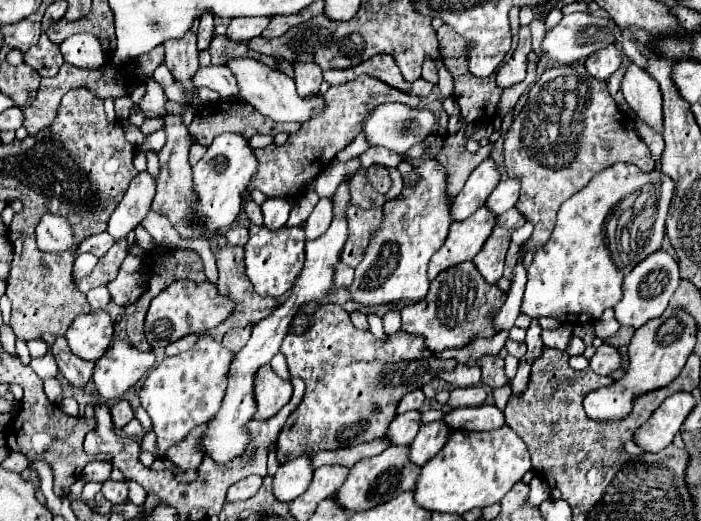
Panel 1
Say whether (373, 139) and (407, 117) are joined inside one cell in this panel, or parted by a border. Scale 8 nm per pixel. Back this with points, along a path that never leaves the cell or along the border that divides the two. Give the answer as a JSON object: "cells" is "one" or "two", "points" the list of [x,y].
{"cells":"one","points":[[388,122]]}

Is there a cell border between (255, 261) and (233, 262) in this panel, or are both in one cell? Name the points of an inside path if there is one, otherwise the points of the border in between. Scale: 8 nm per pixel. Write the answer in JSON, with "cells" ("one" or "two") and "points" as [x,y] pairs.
{"cells":"two","points":[[245,247],[245,271],[246,274],[250,277],[254,290],[257,292],[257,295],[271,296],[272,298],[276,299]]}

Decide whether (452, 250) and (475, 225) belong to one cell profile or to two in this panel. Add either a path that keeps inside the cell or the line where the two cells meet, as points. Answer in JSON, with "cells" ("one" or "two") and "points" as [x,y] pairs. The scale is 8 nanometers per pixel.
{"cells":"one","points":[[472,236]]}

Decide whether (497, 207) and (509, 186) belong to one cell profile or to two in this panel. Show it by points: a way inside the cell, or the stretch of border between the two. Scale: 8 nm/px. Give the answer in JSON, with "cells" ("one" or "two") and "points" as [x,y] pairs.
{"cells":"one","points":[[505,197]]}

